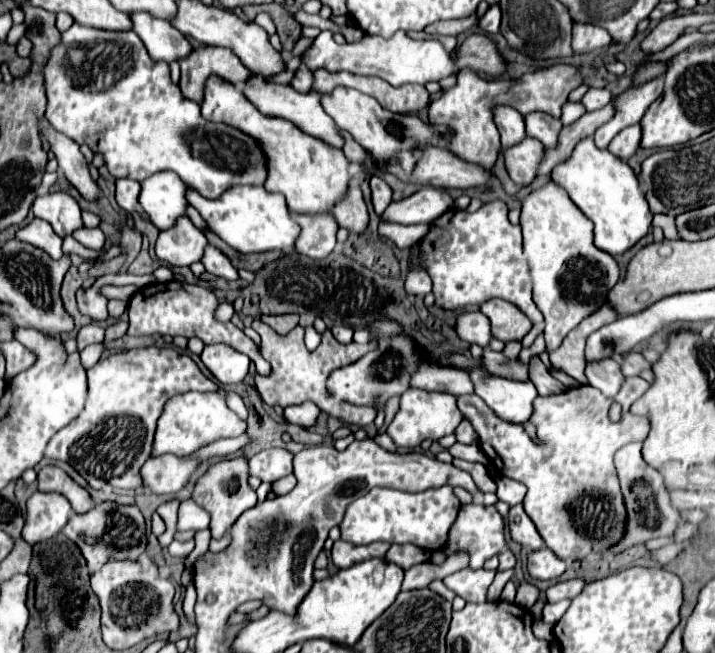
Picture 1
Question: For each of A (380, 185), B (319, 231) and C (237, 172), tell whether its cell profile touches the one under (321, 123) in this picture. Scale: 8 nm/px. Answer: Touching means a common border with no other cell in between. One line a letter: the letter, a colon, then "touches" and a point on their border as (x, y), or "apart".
A: apart
B: apart
C: apart

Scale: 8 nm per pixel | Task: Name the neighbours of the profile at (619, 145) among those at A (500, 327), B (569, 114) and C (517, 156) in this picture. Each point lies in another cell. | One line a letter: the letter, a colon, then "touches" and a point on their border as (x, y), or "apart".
A: apart
B: apart
C: apart

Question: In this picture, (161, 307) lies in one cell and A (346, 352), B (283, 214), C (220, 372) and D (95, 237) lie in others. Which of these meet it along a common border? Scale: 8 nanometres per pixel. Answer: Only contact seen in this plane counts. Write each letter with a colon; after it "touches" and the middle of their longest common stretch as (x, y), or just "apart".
A: touches (268, 365)
B: apart
C: touches (231, 346)
D: apart

